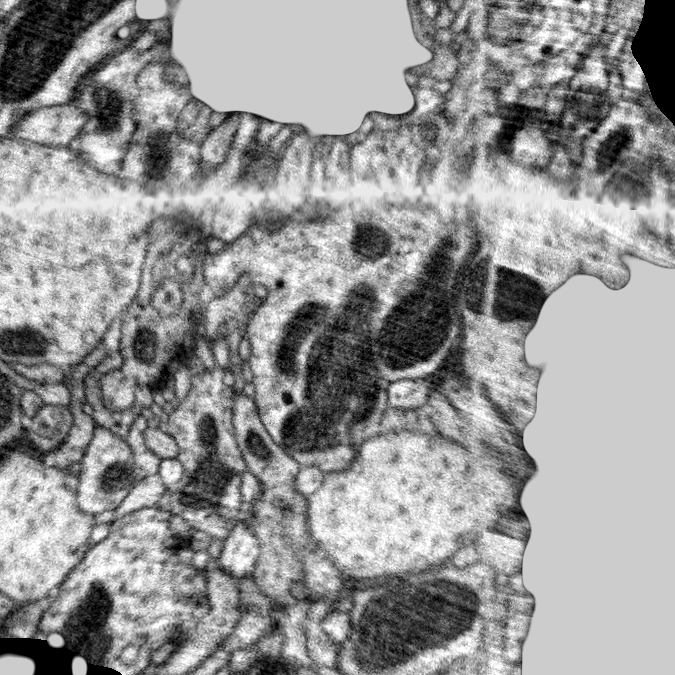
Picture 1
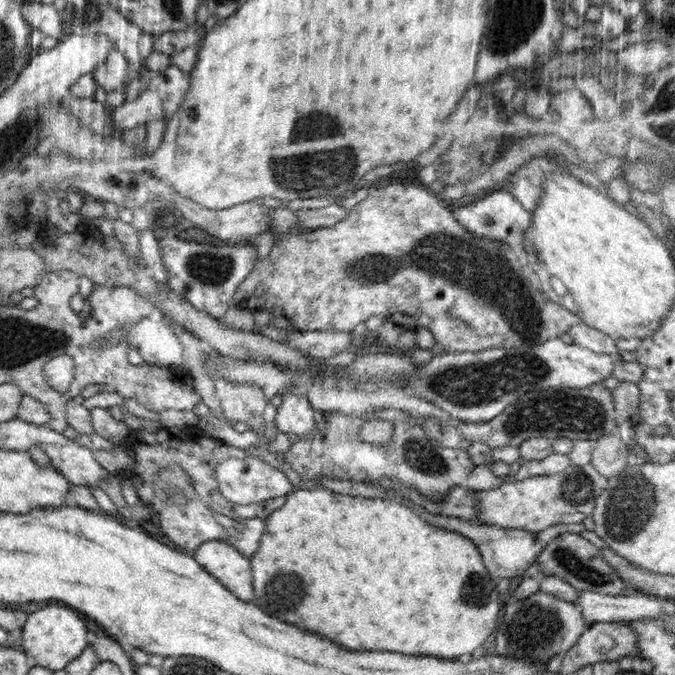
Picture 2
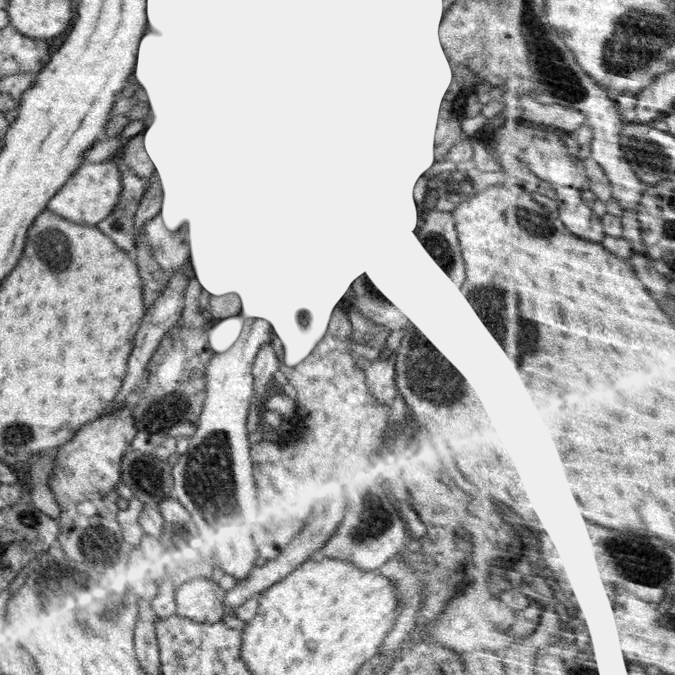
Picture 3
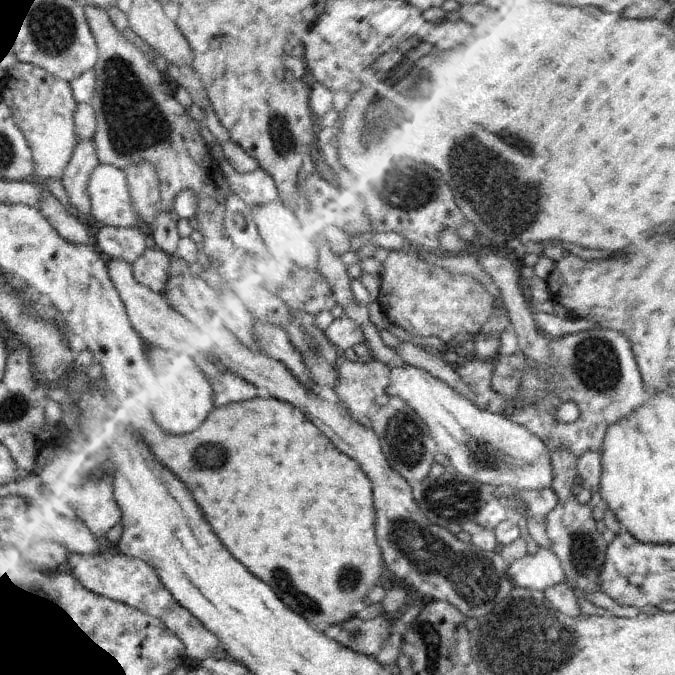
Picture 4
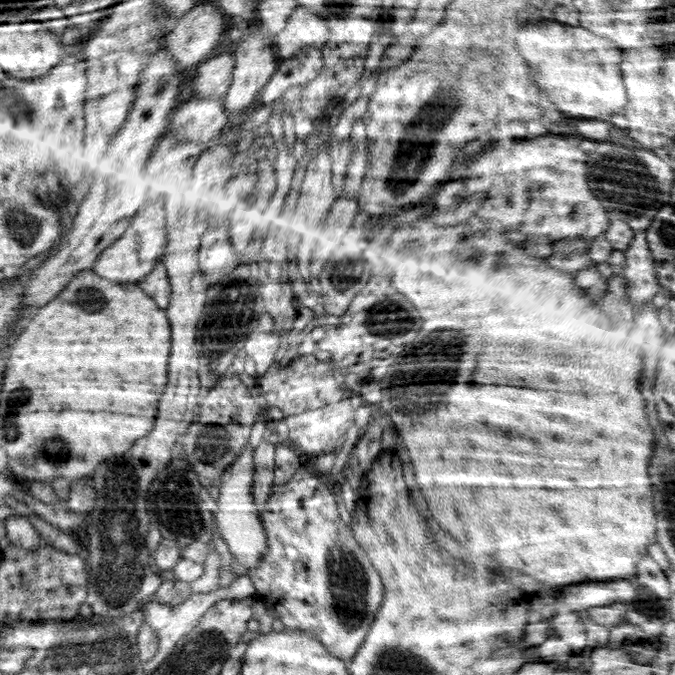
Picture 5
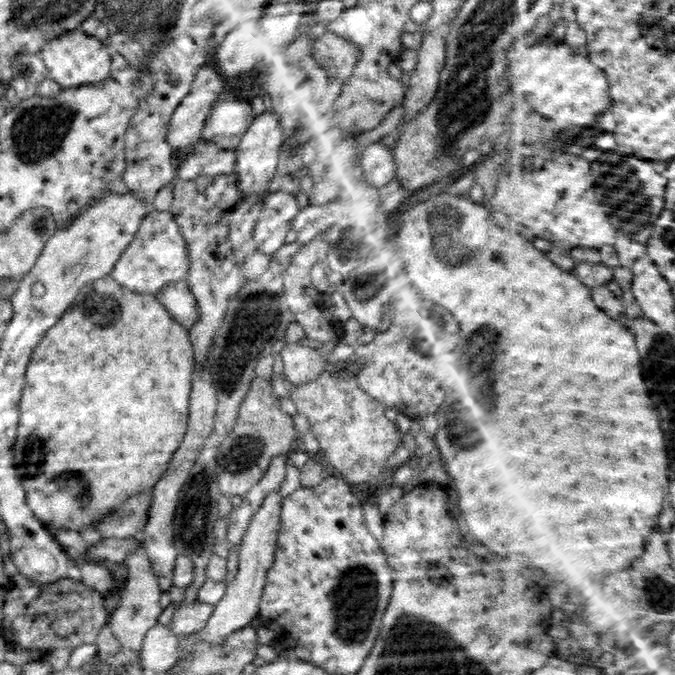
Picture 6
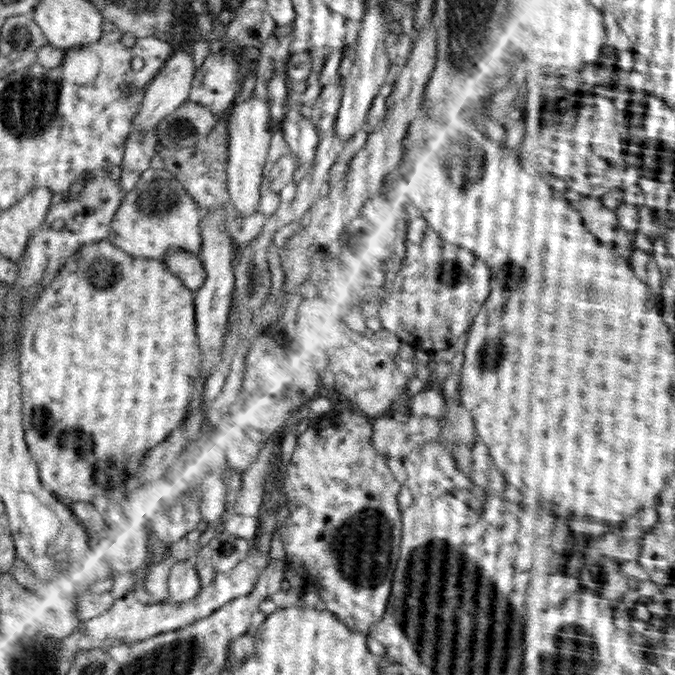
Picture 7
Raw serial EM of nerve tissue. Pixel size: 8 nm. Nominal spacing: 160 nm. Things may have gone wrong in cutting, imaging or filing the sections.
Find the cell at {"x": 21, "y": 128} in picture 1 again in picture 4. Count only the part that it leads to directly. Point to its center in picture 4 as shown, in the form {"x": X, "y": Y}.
{"x": 181, "y": 396}

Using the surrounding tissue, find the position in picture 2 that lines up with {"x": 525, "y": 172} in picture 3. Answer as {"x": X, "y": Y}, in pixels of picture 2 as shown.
{"x": 134, "y": 148}

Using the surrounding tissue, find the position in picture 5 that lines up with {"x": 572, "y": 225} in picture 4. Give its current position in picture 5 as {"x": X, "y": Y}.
{"x": 433, "y": 453}

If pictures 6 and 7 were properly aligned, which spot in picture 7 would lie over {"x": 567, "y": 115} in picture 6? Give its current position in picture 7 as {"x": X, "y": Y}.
{"x": 583, "y": 54}

